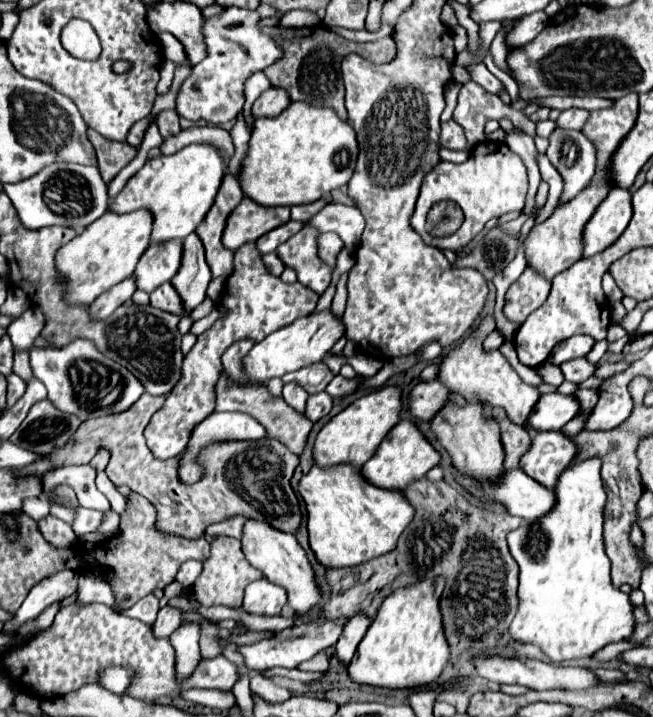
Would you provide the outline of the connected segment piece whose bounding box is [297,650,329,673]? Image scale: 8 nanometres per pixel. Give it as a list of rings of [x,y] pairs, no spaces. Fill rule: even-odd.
[[[321,651],[315,655],[311,660],[302,662],[297,669],[307,672],[324,672],[329,667],[329,661],[326,651]]]

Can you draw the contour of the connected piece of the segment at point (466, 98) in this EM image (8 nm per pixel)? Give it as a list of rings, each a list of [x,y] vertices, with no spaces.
[[[475,82],[463,84],[459,92],[457,108],[453,112],[453,120],[463,126],[465,136],[471,144],[483,142],[485,138],[483,128],[487,120],[501,120],[501,118],[509,118],[513,124],[519,124],[527,135],[535,138],[536,124],[533,124],[523,112],[513,110],[511,106],[503,104],[499,96],[485,92]]]

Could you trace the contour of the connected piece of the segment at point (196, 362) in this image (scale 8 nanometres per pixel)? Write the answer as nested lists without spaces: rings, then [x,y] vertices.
[[[255,242],[237,248],[233,260],[233,274],[227,278],[219,300],[227,314],[219,318],[201,336],[197,336],[195,346],[183,360],[183,374],[179,384],[175,384],[175,388],[167,394],[165,404],[159,412],[153,414],[151,422],[145,428],[147,446],[153,456],[163,460],[179,456],[185,450],[193,428],[213,412],[213,392],[221,372],[221,356],[231,344],[245,338],[261,342],[271,332],[295,322],[299,316],[311,314],[317,306],[317,300],[319,296],[309,288],[301,286],[299,282],[285,284],[281,282],[281,278],[271,276],[271,272],[267,272],[263,264],[263,256],[257,250]]]

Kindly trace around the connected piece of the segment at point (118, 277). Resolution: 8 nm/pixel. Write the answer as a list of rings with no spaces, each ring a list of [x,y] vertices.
[[[147,210],[129,214],[105,212],[99,220],[95,220],[95,224],[89,224],[79,236],[67,242],[57,252],[57,270],[69,278],[65,300],[69,304],[91,304],[99,294],[131,276],[141,254],[149,246],[151,228],[153,216]]]

